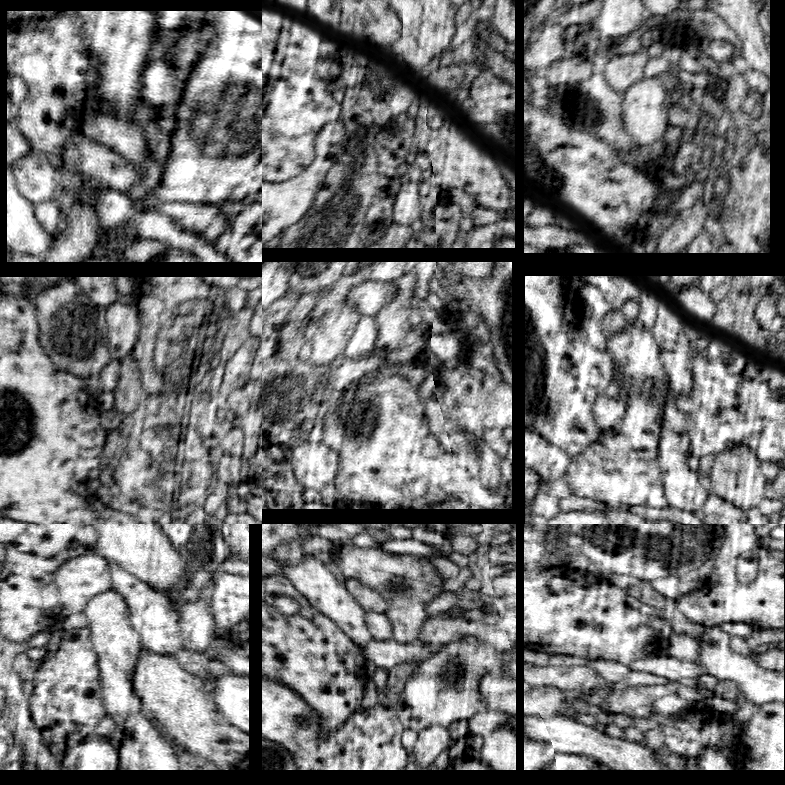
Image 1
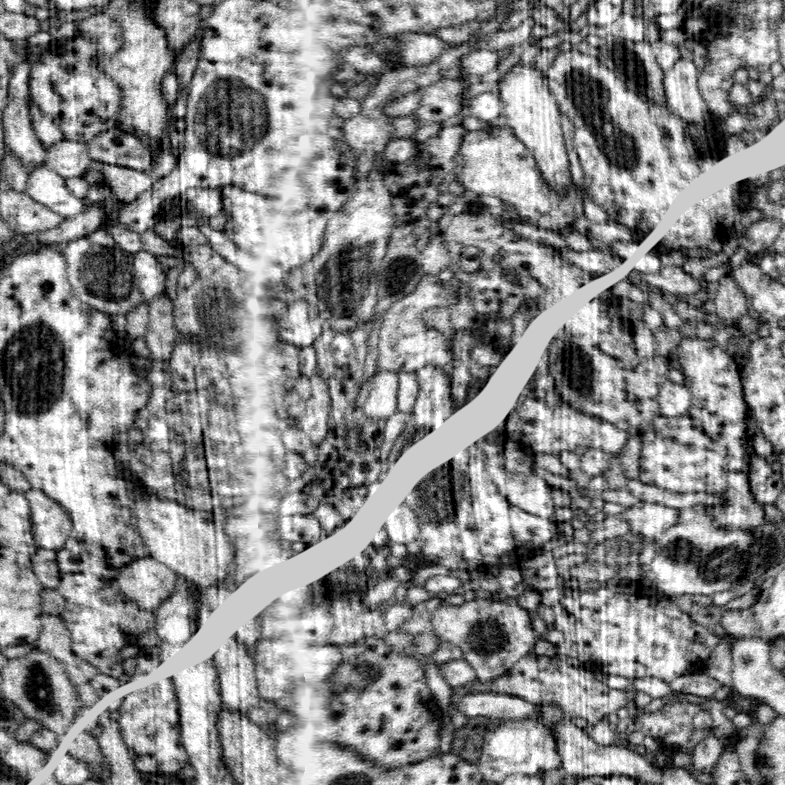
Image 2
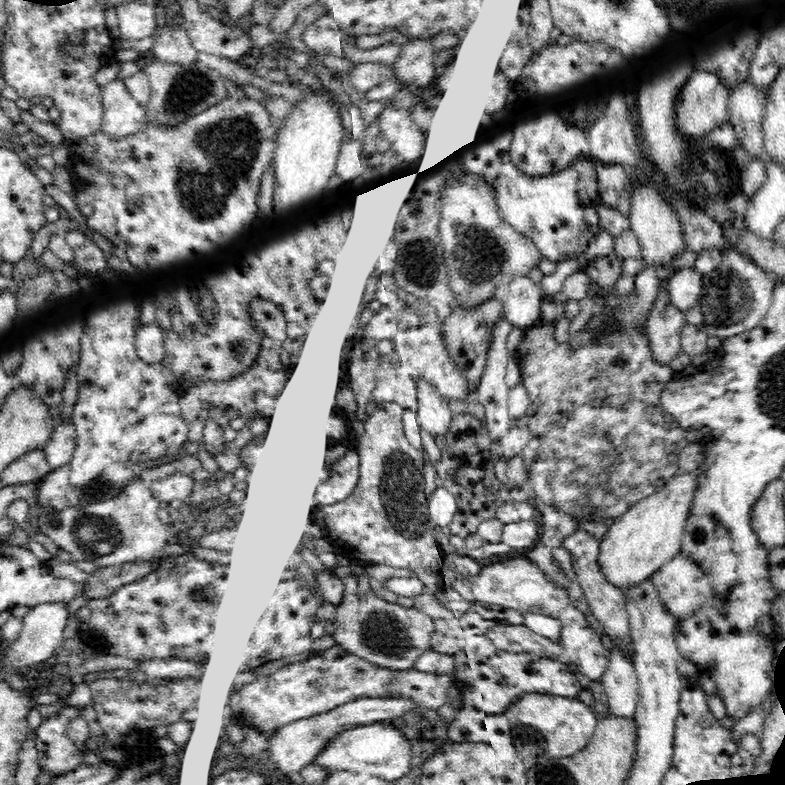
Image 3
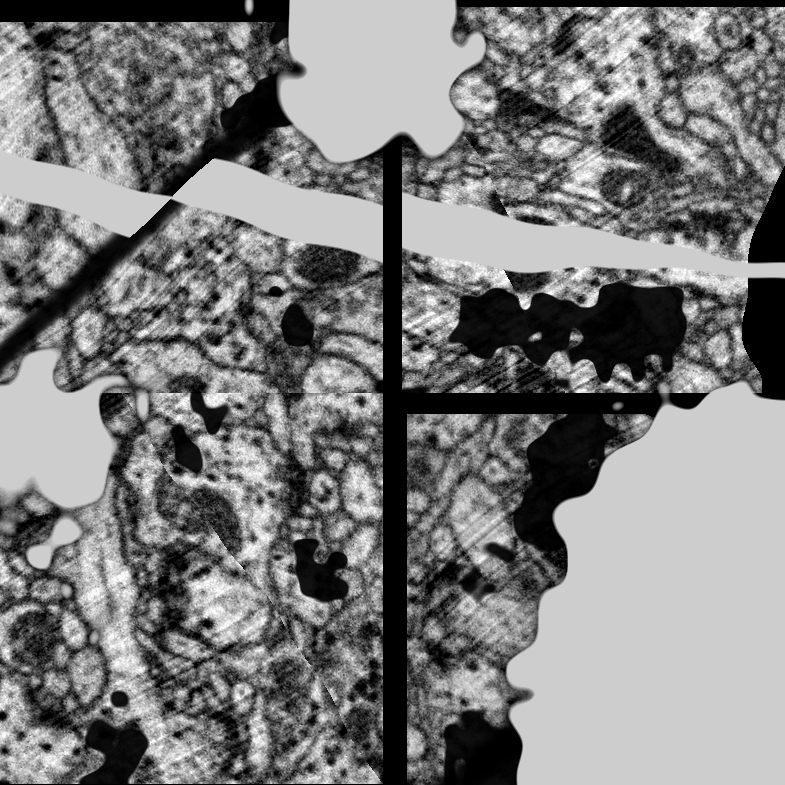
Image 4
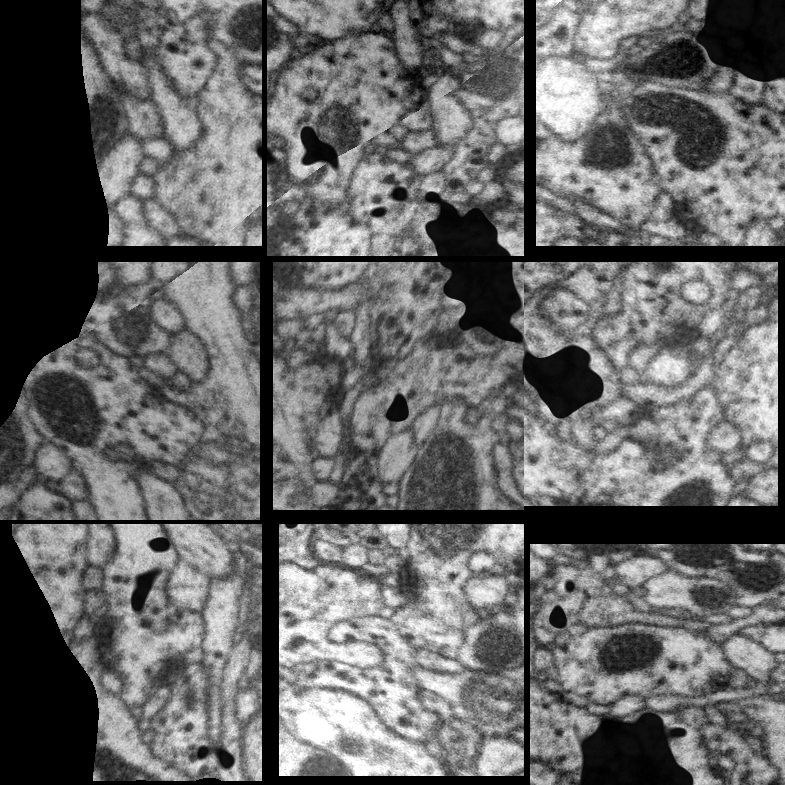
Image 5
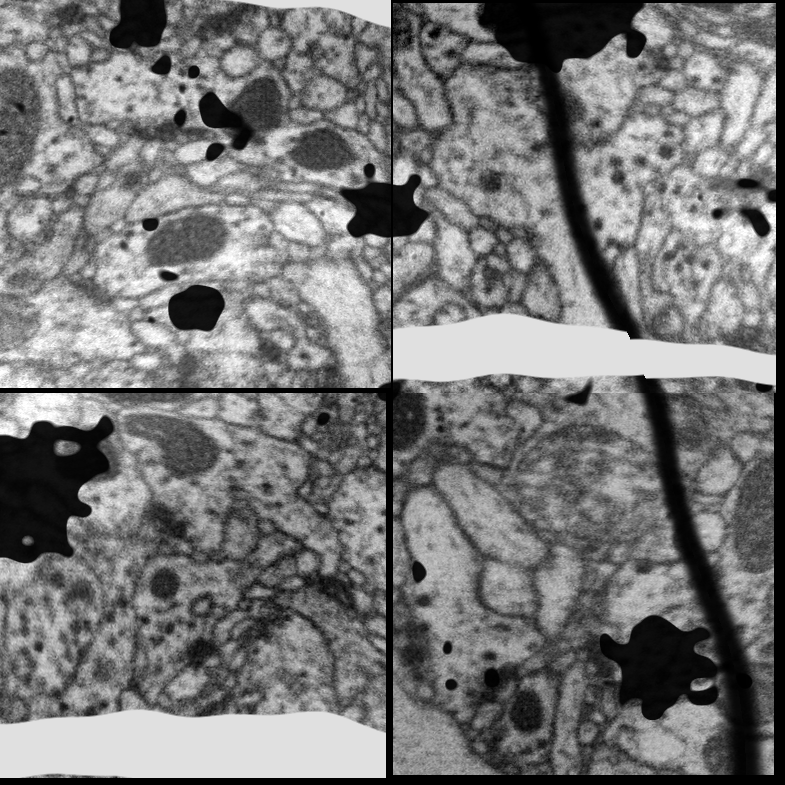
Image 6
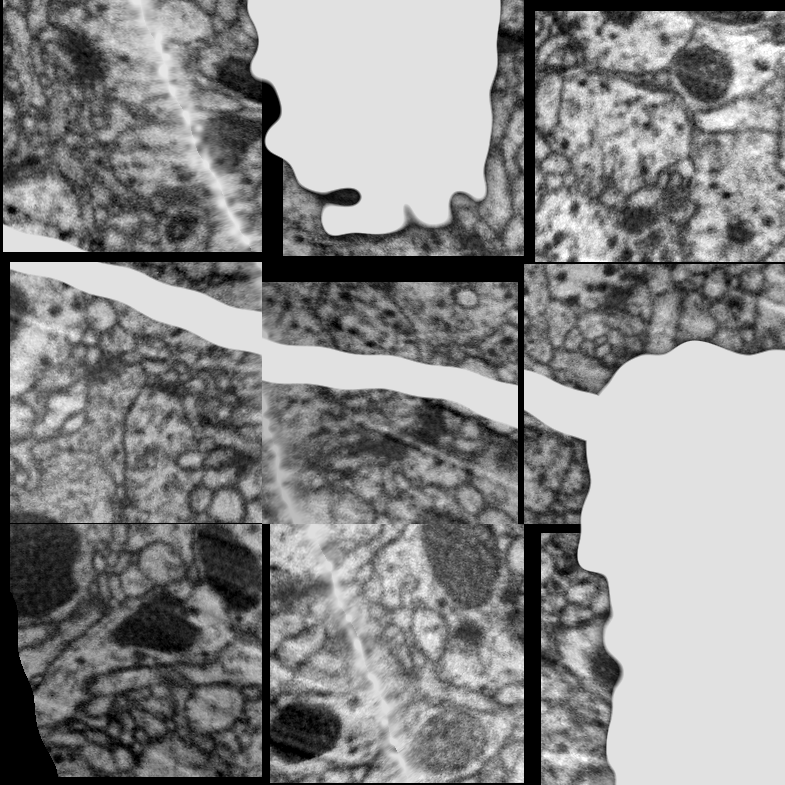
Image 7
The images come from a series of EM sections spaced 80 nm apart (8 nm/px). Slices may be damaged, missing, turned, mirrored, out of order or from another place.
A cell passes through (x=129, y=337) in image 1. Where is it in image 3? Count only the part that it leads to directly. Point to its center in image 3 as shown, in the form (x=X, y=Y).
(x=685, y=290)

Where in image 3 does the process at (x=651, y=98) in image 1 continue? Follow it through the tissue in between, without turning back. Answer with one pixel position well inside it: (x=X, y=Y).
(x=123, y=114)

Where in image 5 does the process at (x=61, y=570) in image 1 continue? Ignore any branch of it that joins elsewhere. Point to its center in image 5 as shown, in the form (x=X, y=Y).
(x=187, y=589)

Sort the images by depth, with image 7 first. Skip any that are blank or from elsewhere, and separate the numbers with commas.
7, 6, 5, 4, 3, 2, 1

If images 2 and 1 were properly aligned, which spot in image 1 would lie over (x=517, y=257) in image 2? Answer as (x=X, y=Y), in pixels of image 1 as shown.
(x=480, y=239)

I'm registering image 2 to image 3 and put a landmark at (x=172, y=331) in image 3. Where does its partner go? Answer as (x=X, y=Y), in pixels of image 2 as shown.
(x=648, y=372)

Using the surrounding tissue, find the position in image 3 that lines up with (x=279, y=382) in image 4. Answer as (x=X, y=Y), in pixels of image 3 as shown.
(x=437, y=750)

